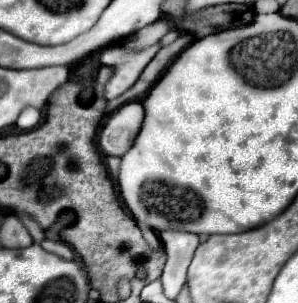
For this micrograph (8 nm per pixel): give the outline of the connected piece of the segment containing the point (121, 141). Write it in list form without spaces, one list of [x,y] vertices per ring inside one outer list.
[[[139,102],[123,104],[115,110],[99,134],[99,148],[105,156],[123,156],[131,148],[143,122],[143,106]]]

